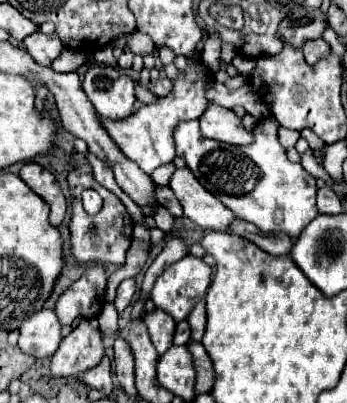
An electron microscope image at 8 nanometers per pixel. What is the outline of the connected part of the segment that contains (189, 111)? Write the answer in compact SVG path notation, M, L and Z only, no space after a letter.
M192 63L186 73L192 75L192 79L196 75L196 81L190 81L190 79L176 81L172 91L166 97L162 97L158 103L142 105L140 109L134 111L132 117L128 117L128 121L102 121L102 125L106 127L106 131L110 133L114 143L120 147L120 151L128 159L138 163L138 167L148 175L152 175L152 171L156 167L174 159L174 141L172 141L174 129L184 121L198 119L204 113L204 109L208 107L204 91L210 85L210 77L206 77L204 65Z

